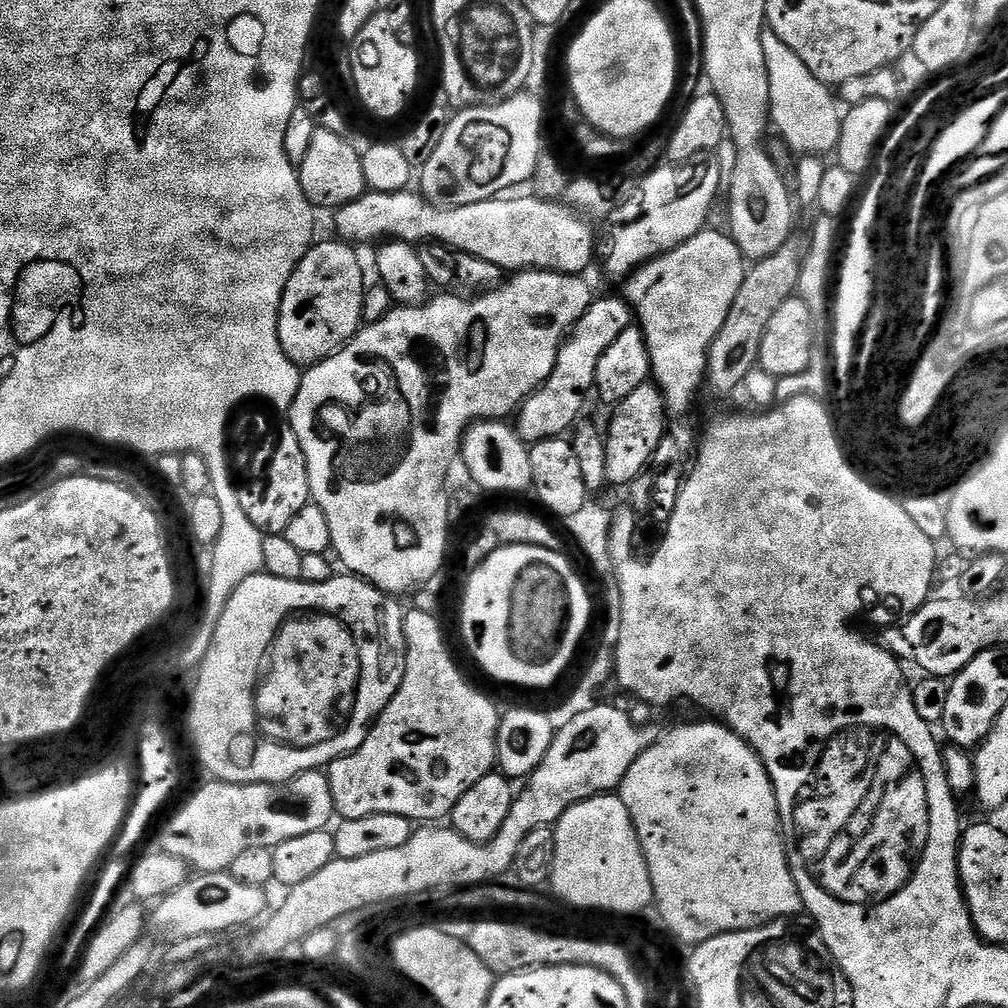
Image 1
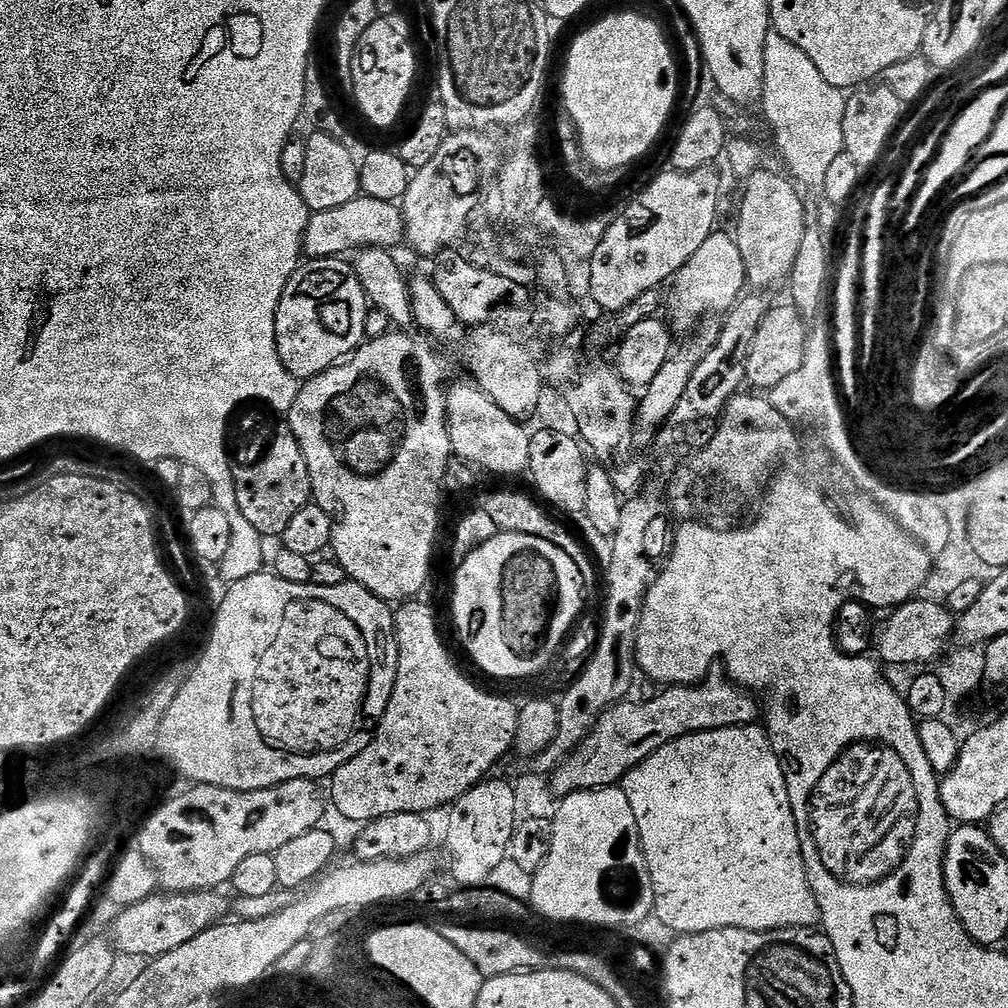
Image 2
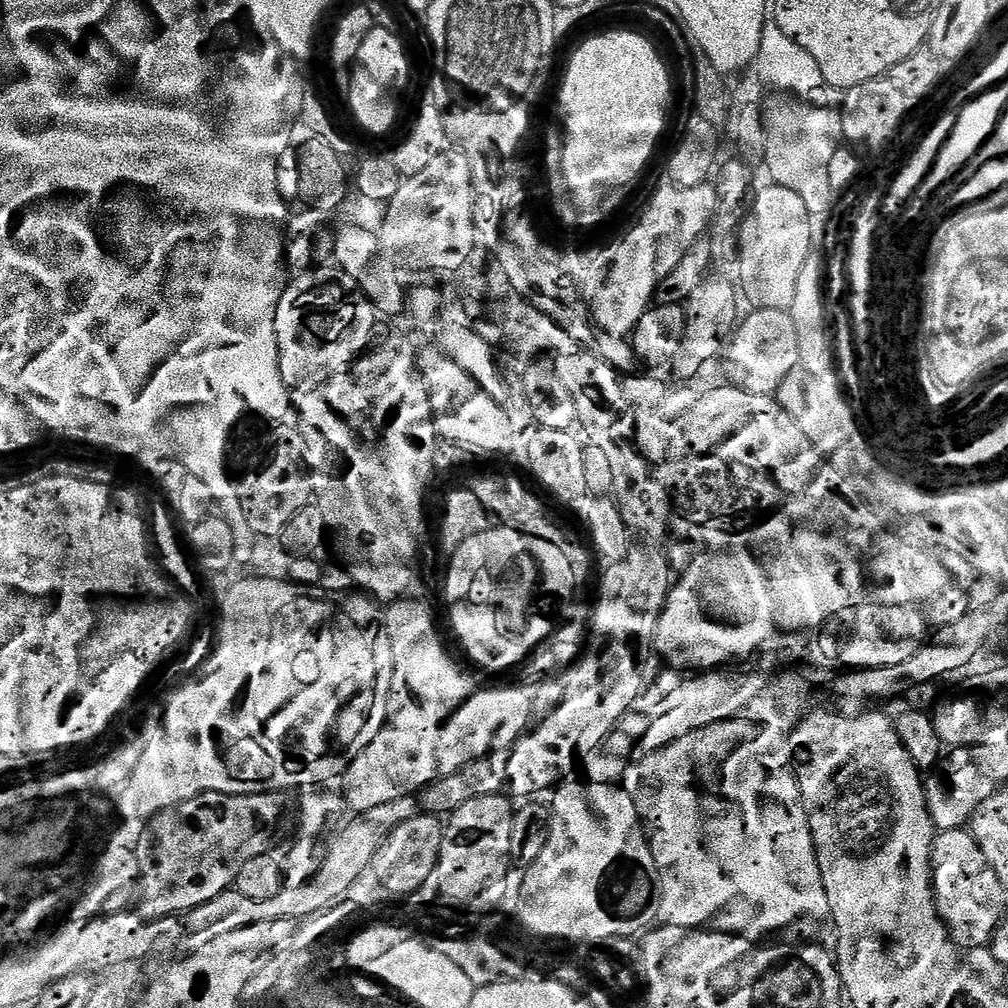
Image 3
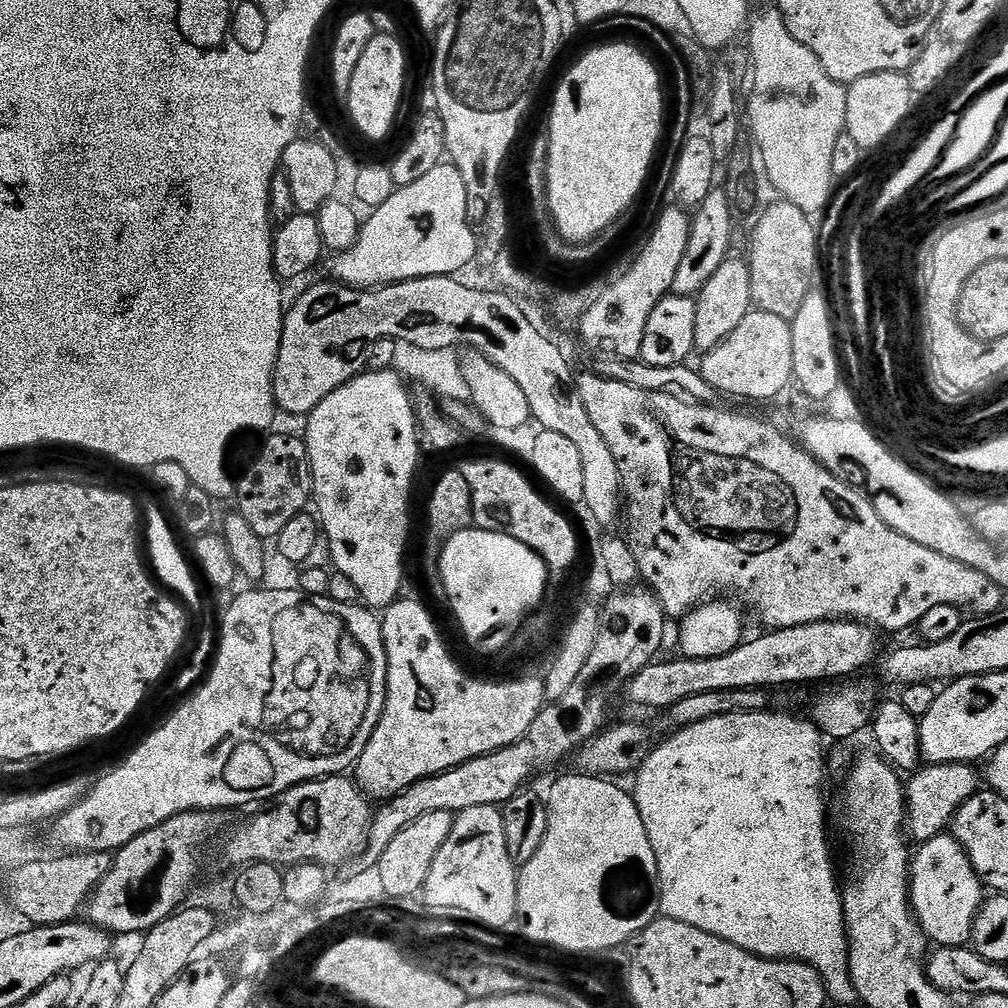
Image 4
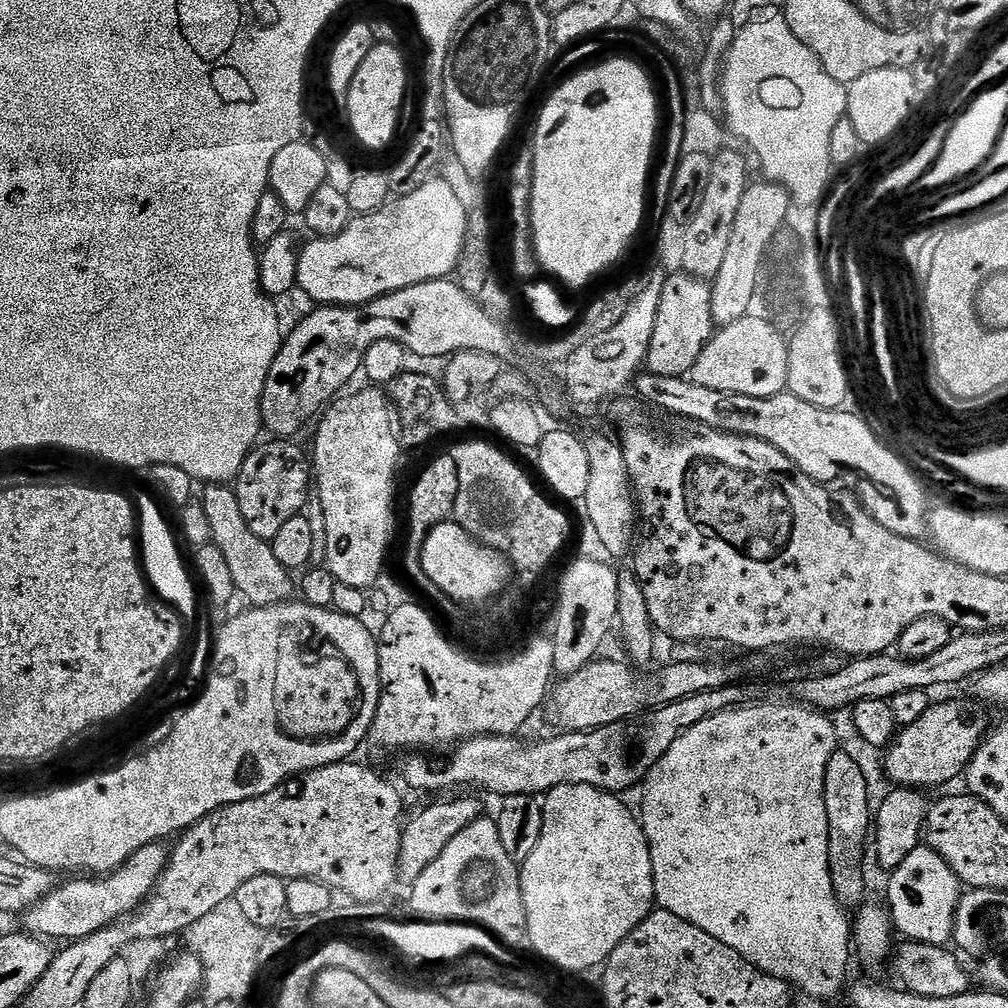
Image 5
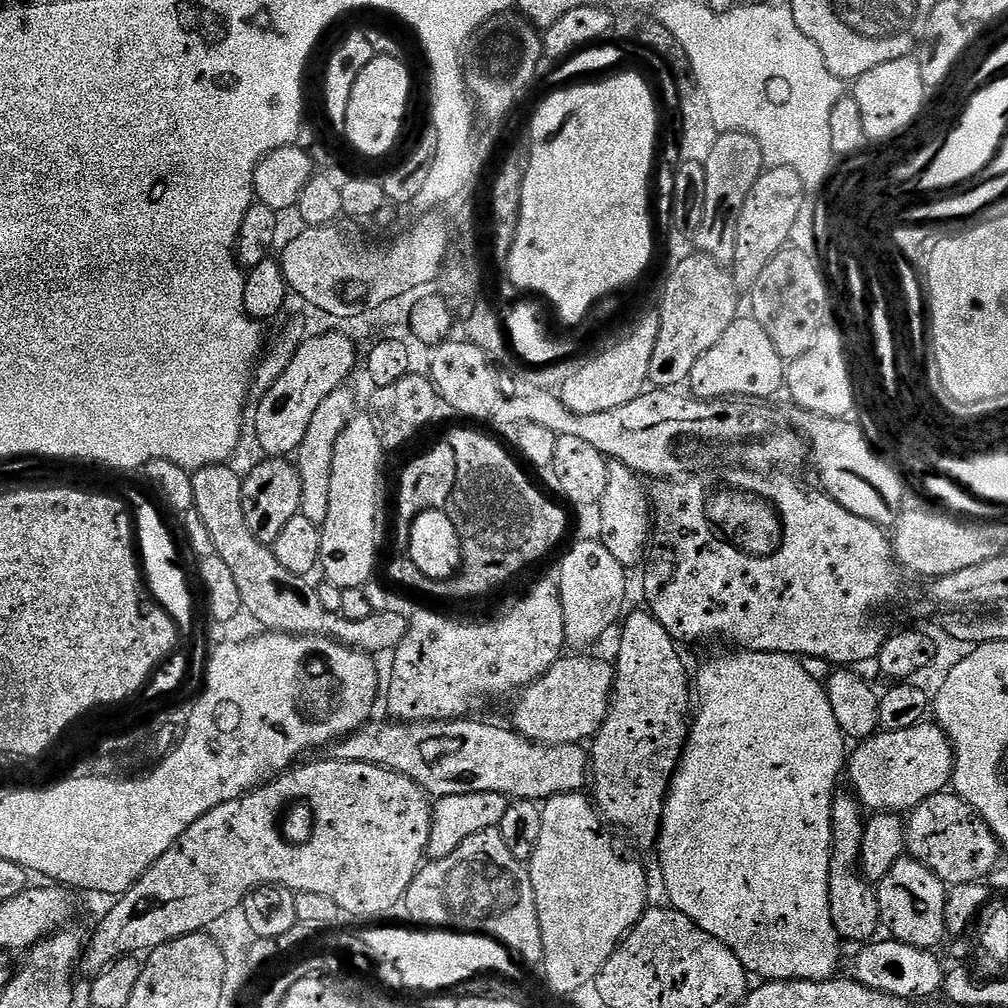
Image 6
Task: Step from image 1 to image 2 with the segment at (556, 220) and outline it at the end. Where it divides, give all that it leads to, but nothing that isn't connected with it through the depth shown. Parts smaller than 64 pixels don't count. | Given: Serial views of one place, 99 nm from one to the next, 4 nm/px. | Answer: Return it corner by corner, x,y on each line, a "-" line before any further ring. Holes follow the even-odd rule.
361,194
342,206
334,206
334,210
322,210
309,215
303,255
308,260
330,260
348,254
344,252
352,254
362,248
396,250
405,240
401,205
391,200
370,198

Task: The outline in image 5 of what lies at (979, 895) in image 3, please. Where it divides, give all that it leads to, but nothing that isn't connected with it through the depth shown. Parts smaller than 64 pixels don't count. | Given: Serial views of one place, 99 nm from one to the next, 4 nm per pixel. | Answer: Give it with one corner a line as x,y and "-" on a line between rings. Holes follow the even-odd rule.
917,846
902,858
902,862
894,869
891,869
888,880
888,900
886,907
888,915
892,918
893,929
900,932
905,941
917,940
923,944
947,945
952,940
954,930
954,918
960,905
962,895
962,885
960,879
954,874
954,870
944,861
944,859
927,846

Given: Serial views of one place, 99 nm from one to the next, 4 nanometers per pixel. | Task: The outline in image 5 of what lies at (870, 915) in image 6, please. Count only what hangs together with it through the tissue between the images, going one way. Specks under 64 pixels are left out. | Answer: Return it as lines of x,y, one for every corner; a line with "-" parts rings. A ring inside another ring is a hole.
838,748
830,756
823,783
823,798
826,805
827,829
830,833
829,849
830,876
835,897
846,910
861,907
866,896
866,844
870,842
874,812
870,806
868,778
861,764
844,748

